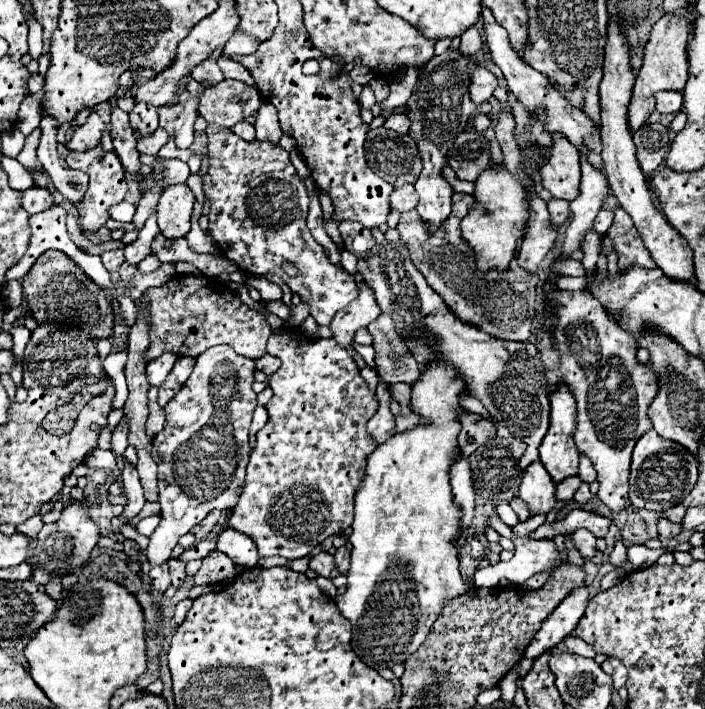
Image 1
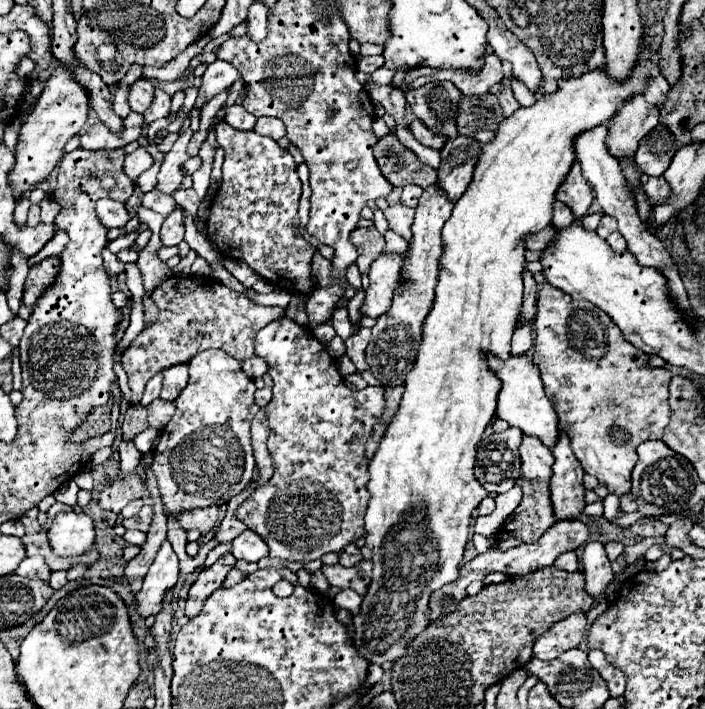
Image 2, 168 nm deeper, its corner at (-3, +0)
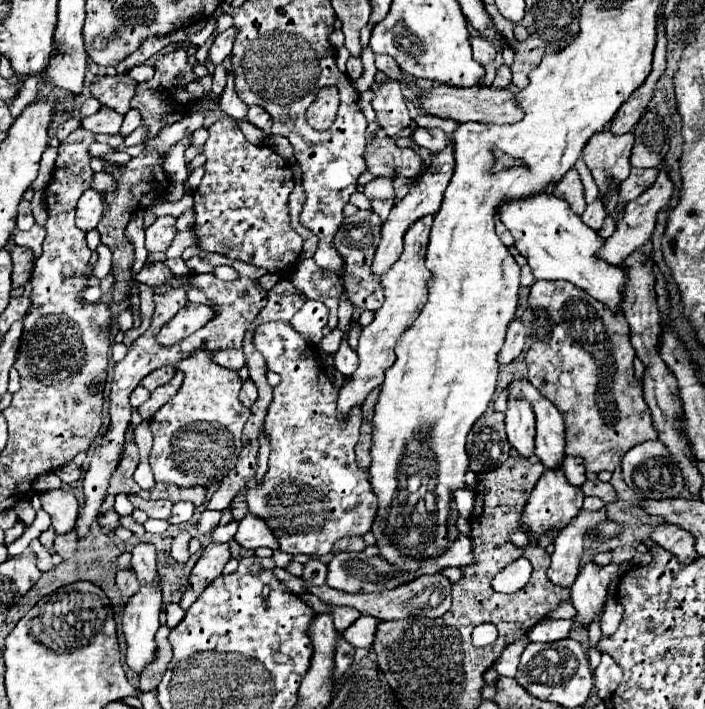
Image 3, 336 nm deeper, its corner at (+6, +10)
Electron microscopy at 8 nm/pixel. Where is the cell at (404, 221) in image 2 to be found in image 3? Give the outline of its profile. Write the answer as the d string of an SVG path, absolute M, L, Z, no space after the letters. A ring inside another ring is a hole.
M376 176L372 182L366 184L364 194L374 200L386 200L386 198L394 198L394 188L392 188L392 180L388 176Z

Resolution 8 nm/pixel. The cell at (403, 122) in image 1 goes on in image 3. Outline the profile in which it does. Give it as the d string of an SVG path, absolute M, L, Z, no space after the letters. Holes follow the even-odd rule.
M416 128L414 134L412 134L412 140L414 140L418 146L422 146L422 148L432 150L434 154L440 152L440 150L444 150L444 148L448 146L448 142L452 142L452 140L450 140L450 134L446 134L446 132L440 130L440 128L432 128L432 130Z

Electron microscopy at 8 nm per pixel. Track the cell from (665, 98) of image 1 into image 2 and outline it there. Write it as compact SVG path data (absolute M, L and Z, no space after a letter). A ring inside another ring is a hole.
M641 52L639 54L639 64L635 66L635 76L631 80L627 80L627 84L615 84L613 80L607 80L605 72L603 70L593 70L593 72L587 72L583 74L581 78L567 78L567 80L561 80L559 82L559 90L555 94L545 94L541 100L537 100L533 106L529 108L519 108L513 116L501 120L499 128L497 128L497 134L495 134L495 140L487 146L481 148L481 154L479 154L479 162L475 166L475 174L473 174L473 180L469 184L469 188L465 190L465 194L461 196L461 200L455 202L455 208L453 208L453 214L451 218L445 222L443 226L443 242L445 242L445 252L441 256L441 268L439 268L439 282L437 282L437 288L435 288L435 300L433 300L433 308L431 312L427 314L425 318L425 324L423 324L423 338L421 338L421 348L417 352L417 360L415 360L415 366L413 370L407 374L407 380L405 380L405 394L403 394L403 400L401 400L401 406L393 418L393 422L389 424L385 436L381 438L379 442L379 448L373 456L373 460L369 462L369 484L367 484L367 490L371 494L369 498L369 504L367 504L367 512L365 512L365 546L371 548L373 556L371 556L371 562L373 562L373 578L371 578L371 584L367 588L367 594L363 596L363 602L361 602L361 610L359 614L353 614L351 620L353 620L353 626L355 626L355 648L357 652L373 662L373 664L383 664L383 662L395 662L397 658L401 658L405 652L407 652L407 646L415 640L415 636L419 636L423 632L423 628L429 626L429 600L431 600L431 592L449 584L449 582L455 582L459 578L459 564L463 560L463 550L465 550L465 544L467 544L467 538L469 538L469 520L471 520L471 512L479 506L479 502L487 496L487 490L475 480L475 474L473 474L473 466L475 466L475 446L479 444L481 440L481 434L485 432L487 424L491 422L491 418L495 416L495 406L497 406L497 394L499 394L499 378L487 368L487 362L485 362L485 352L491 352L491 354L499 354L499 358L505 358L511 350L511 334L515 330L515 322L519 318L519 312L521 312L521 296L523 296L523 280L521 280L521 272L525 268L525 246L523 246L523 240L529 238L531 234L543 230L547 224L551 224L551 218L553 218L553 202L555 202L555 190L557 186L563 182L563 178L567 176L573 160L575 160L575 150L573 150L573 144L571 140L579 134L579 132L585 132L589 128L595 128L599 124L607 124L607 120L611 120L615 116L615 112L621 108L623 100L631 98L635 92L643 92L645 98L651 102L651 104L661 104L661 102L667 102L667 96L669 96L669 82L659 74L655 76L655 80L645 86L645 80L647 80L647 72L655 72L655 60L651 60L651 56L657 56L657 52ZM415 510L423 510L423 518L421 520L415 520L413 518L413 512Z

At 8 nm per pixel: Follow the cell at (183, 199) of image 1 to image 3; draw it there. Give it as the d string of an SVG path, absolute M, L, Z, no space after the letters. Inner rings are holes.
M160 216L152 226L146 228L146 250L148 252L166 252L176 236L176 218Z

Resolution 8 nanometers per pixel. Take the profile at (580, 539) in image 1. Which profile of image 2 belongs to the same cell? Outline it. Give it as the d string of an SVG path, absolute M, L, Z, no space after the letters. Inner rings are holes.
M587 542L583 548L583 574L585 574L585 588L587 592L597 598L603 596L605 586L613 580L611 562L605 554L601 542Z

